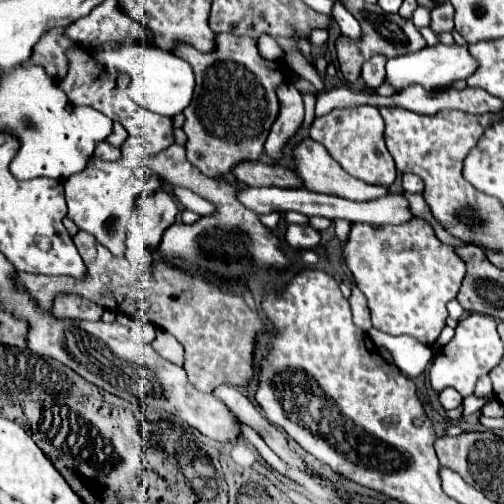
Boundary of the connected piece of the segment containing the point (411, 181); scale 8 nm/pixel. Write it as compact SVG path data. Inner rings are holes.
M404 174L402 176L402 188L406 192L422 192L424 190L424 182L416 174Z

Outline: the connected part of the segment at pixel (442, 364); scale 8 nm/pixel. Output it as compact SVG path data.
M468 314L456 326L454 338L434 356L428 376L430 388L440 394L444 388L456 388L462 396L470 396L474 392L476 380L488 374L502 360L502 340L496 332L498 322L492 316Z

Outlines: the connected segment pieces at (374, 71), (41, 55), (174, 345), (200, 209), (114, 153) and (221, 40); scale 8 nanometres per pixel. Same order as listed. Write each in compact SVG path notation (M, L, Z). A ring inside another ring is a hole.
M374 56L366 60L362 68L362 80L364 80L366 94L374 94L374 90L384 84L384 64L386 64L386 58L382 56Z
M58 28L56 32L48 32L34 48L34 54L30 58L32 64L42 64L46 68L46 72L56 78L62 80L66 76L66 50L74 46L74 42L70 42L68 38L62 36L62 28Z
M158 330L158 332L156 332L154 350L156 350L162 358L170 360L172 364L182 366L182 362L184 362L184 348L182 348L182 344L180 344L174 336L170 336L168 332L164 332L164 330Z
M174 188L174 196L180 200L180 204L186 210L192 210L196 214L206 214L206 212L214 212L214 204L206 202L206 198L190 192L188 188Z
M102 140L102 142L96 144L94 156L96 156L96 158L102 158L102 160L118 160L118 156L120 156L120 148L116 148L116 146L108 144L106 140Z
M218 34L216 42L218 46L212 54L196 52L186 44L174 50L174 54L192 64L196 74L194 98L184 110L184 132L188 136L186 158L210 178L228 174L238 162L258 160L264 152L270 126L278 118L276 88L288 82L292 74L286 62L262 58L258 42L252 36Z

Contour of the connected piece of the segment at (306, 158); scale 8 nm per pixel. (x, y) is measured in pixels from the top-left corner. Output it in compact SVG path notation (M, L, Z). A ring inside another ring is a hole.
M306 138L300 146L296 146L294 156L296 156L298 174L300 174L306 190L336 194L340 198L356 200L356 202L368 202L368 200L376 200L376 198L382 198L388 194L386 186L372 186L372 184L366 184L366 182L350 176L348 172L344 172L342 166L336 160L332 160L332 156L326 152L326 148L322 148L322 144L316 144L312 138Z

